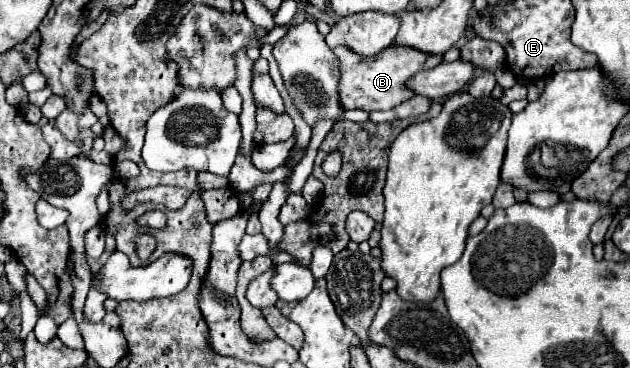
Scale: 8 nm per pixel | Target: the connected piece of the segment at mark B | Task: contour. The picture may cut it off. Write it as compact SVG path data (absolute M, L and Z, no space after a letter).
M347 46L333 48L333 54L341 62L341 82L339 82L339 98L345 110L391 110L393 106L409 100L413 92L407 88L407 78L413 78L417 72L435 68L443 62L443 54L427 54L415 50L411 46L391 46L375 56L359 56Z

